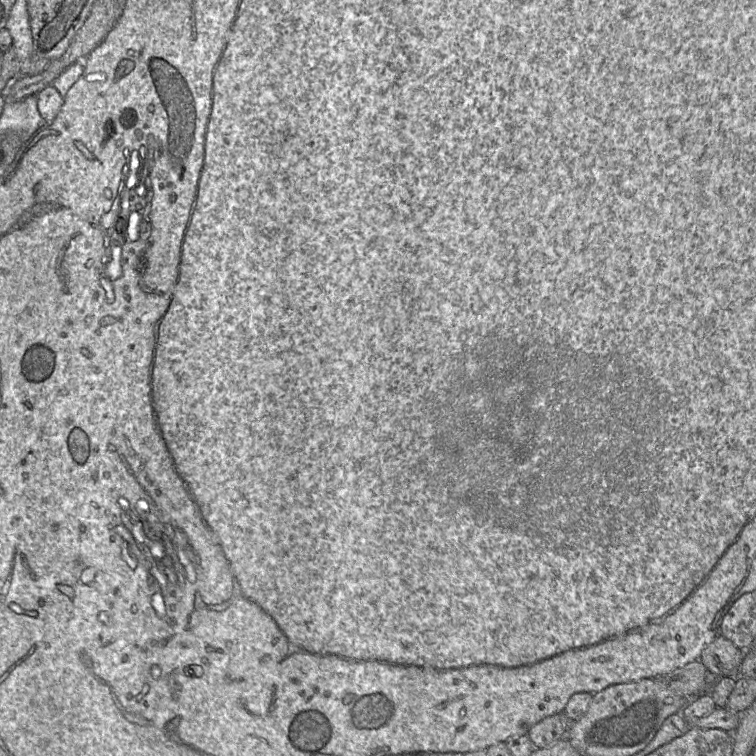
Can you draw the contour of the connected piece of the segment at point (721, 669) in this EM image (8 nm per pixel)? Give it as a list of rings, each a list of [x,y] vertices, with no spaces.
[[[717,635],[702,652],[700,660],[707,670],[719,677],[738,677],[746,650],[738,648],[722,635]]]

